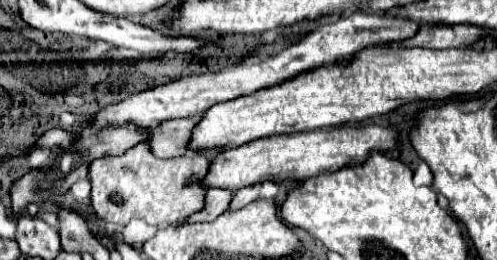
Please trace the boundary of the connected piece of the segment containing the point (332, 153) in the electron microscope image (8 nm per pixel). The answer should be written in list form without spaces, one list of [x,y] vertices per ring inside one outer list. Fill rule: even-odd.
[[[381,126],[367,128],[325,128],[299,134],[277,134],[251,140],[237,148],[221,150],[209,162],[209,172],[203,178],[203,188],[231,188],[233,192],[265,180],[305,180],[319,174],[329,174],[351,160],[365,160],[371,150],[389,150],[397,142],[397,132]]]

